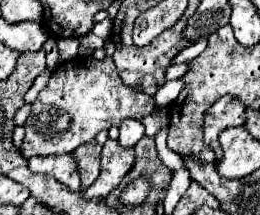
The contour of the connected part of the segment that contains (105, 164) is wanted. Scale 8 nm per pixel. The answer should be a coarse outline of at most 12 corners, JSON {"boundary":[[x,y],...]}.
{"boundary":[[109,139],[101,153],[101,173],[85,199],[107,197],[135,161],[133,149]]}

